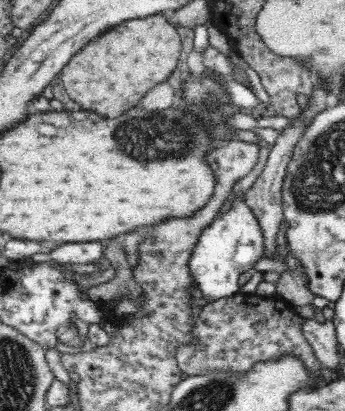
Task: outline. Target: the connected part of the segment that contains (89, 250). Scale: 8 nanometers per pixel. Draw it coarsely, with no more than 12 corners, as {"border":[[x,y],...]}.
{"border":[[100,241],[58,244],[49,260],[61,264],[95,264]]}

